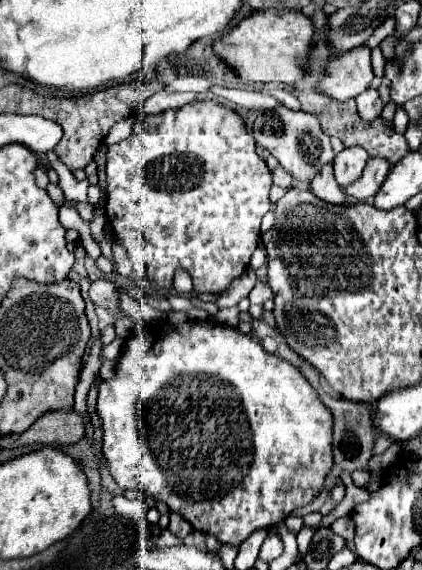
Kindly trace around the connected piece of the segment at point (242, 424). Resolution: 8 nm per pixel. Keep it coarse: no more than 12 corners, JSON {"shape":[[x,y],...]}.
{"shape":[[220,322],[138,324],[102,454],[240,546],[332,468],[330,410]]}

